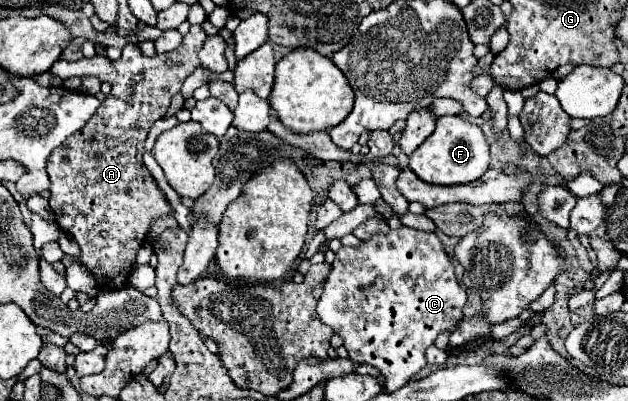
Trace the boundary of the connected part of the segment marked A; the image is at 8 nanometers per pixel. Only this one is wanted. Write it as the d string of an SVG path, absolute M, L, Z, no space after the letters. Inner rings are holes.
M192 26L190 32L184 36L182 44L176 50L164 52L164 54L154 54L152 58L142 54L140 42L128 42L122 48L120 60L110 60L106 56L82 58L78 62L58 60L50 68L50 74L54 74L62 80L68 80L70 74L90 74L90 76L96 76L100 80L108 80L110 86L112 86L106 100L98 106L96 116L92 116L80 132L72 134L64 142L64 146L56 148L52 152L52 156L48 158L48 164L46 164L46 170L48 170L48 176L50 176L50 194L52 194L48 202L50 202L50 208L54 212L54 220L80 246L80 256L64 254L62 262L64 262L64 266L82 264L88 272L92 272L100 290L102 290L102 286L106 290L126 288L128 276L130 276L130 272L136 264L136 254L138 254L140 246L146 242L150 228L152 228L152 222L156 218L174 214L172 204L166 200L158 182L152 178L152 174L148 172L148 168L142 162L144 140L148 136L150 126L156 120L164 118L166 110L170 108L172 96L182 88L184 80L196 70L196 66L200 66L198 50L202 48L204 38L206 38L206 34L204 34L202 26Z

